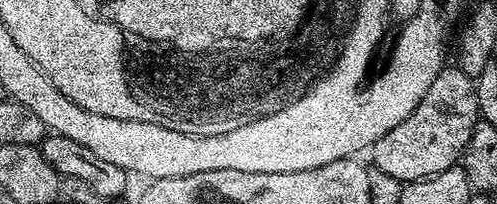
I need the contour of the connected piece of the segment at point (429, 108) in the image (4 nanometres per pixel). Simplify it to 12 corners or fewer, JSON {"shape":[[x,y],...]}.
{"shape":[[457,64],[370,147],[402,183],[459,165],[480,120]]}

